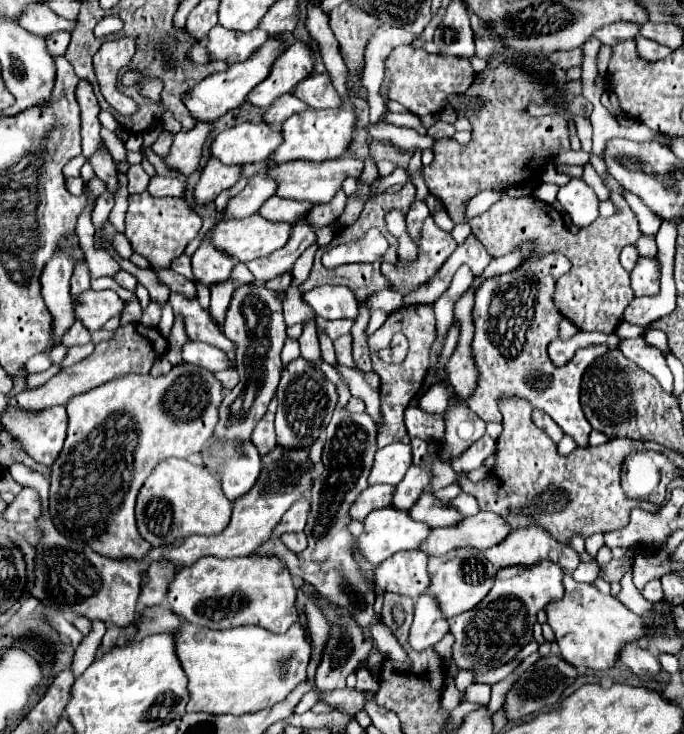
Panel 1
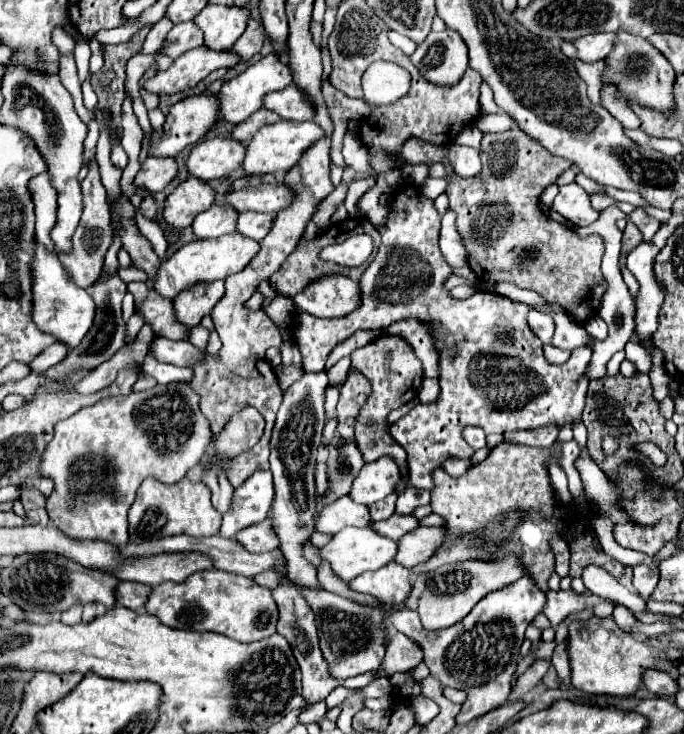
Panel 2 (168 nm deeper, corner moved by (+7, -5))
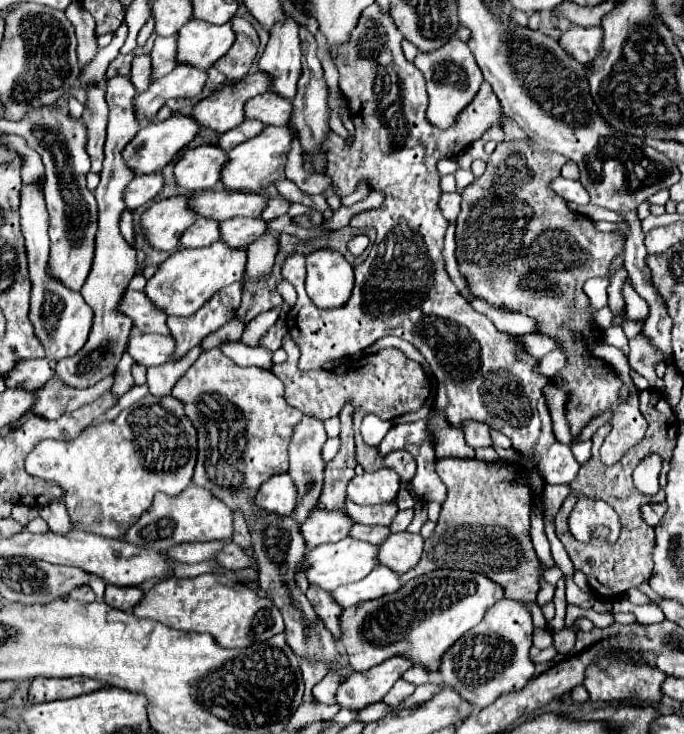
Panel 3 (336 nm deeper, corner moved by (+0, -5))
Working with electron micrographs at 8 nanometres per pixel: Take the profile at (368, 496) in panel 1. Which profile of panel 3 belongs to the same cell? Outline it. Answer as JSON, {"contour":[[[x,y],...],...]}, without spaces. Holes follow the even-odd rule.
{"contour":[[[328,508],[316,510],[302,526],[302,536],[308,548],[326,544],[326,542],[338,542],[348,536],[354,520],[344,512],[332,512]]]}

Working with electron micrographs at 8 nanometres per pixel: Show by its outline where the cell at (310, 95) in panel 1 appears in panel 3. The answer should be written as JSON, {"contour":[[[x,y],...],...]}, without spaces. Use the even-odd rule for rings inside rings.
{"contour":[[[266,92],[246,102],[246,118],[256,118],[266,126],[288,126],[292,120],[292,102],[274,92]]]}

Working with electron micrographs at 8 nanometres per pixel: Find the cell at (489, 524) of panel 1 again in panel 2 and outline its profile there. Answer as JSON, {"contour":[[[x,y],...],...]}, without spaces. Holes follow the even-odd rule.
{"contour":[[[415,528],[413,532],[407,532],[405,536],[399,538],[397,554],[393,560],[405,568],[423,564],[435,552],[441,540],[443,528]]]}

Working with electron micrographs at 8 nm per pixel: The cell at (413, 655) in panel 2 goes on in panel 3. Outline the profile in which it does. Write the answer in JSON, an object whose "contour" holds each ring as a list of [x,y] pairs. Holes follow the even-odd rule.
{"contour":[[[396,656],[392,660],[384,660],[376,668],[366,672],[354,672],[346,682],[340,684],[336,692],[336,702],[348,708],[364,708],[368,704],[380,702],[396,680],[402,678],[406,670],[412,668],[412,660],[404,660],[404,656]]]}

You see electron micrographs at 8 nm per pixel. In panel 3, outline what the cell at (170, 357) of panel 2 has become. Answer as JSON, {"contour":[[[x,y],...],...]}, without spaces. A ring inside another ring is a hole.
{"contour":[[[134,334],[128,340],[130,356],[144,366],[160,366],[172,360],[172,352],[176,350],[172,336],[160,334]]]}

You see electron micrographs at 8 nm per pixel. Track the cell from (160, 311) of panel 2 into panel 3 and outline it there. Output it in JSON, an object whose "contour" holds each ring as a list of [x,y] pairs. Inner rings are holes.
{"contour":[[[126,290],[126,294],[122,296],[122,302],[120,302],[120,310],[132,318],[134,326],[140,332],[170,334],[168,326],[166,326],[168,316],[164,316],[164,312],[156,312],[156,308],[152,308],[152,300],[148,300],[148,296],[144,296],[144,292]]]}

